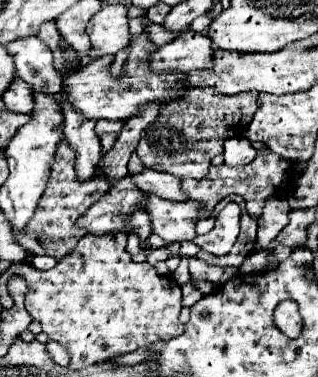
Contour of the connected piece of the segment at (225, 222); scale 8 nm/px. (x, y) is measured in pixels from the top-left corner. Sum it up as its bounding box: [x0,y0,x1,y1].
[193,202,241,256]

